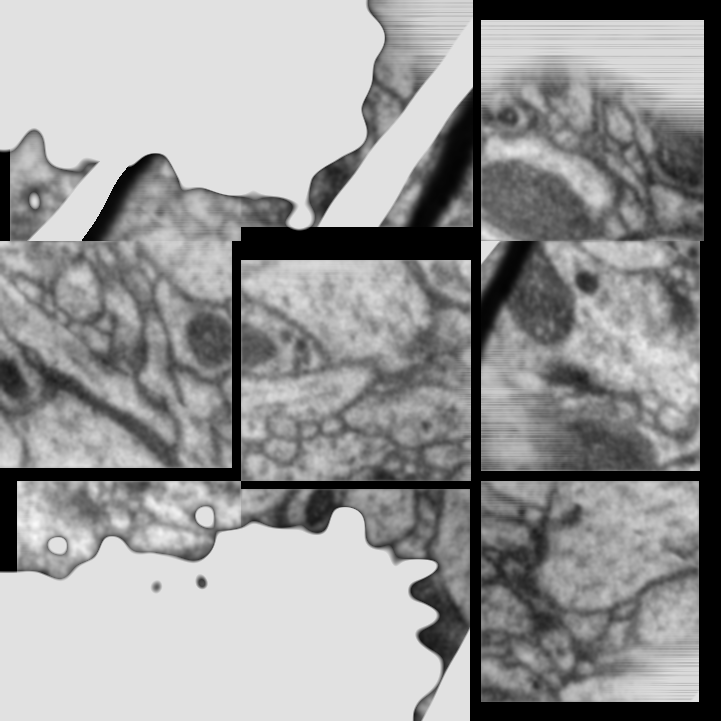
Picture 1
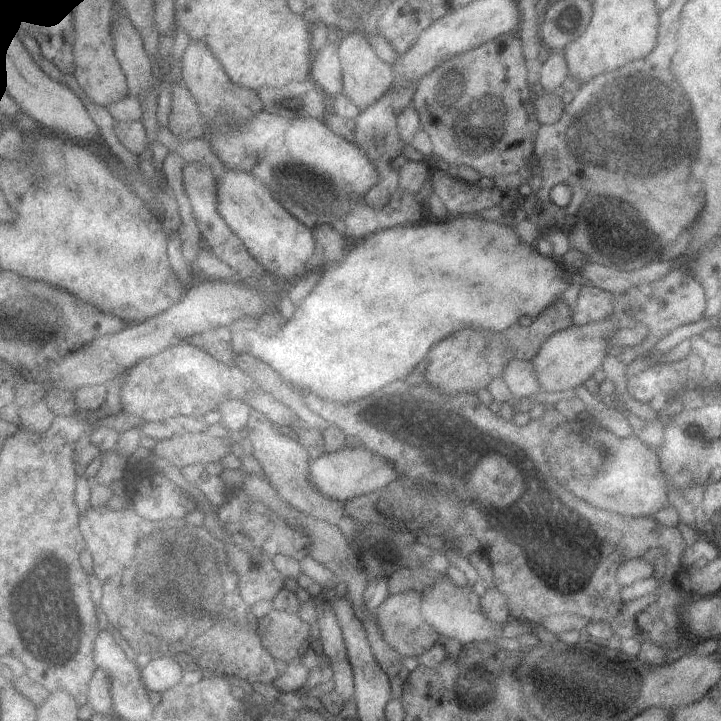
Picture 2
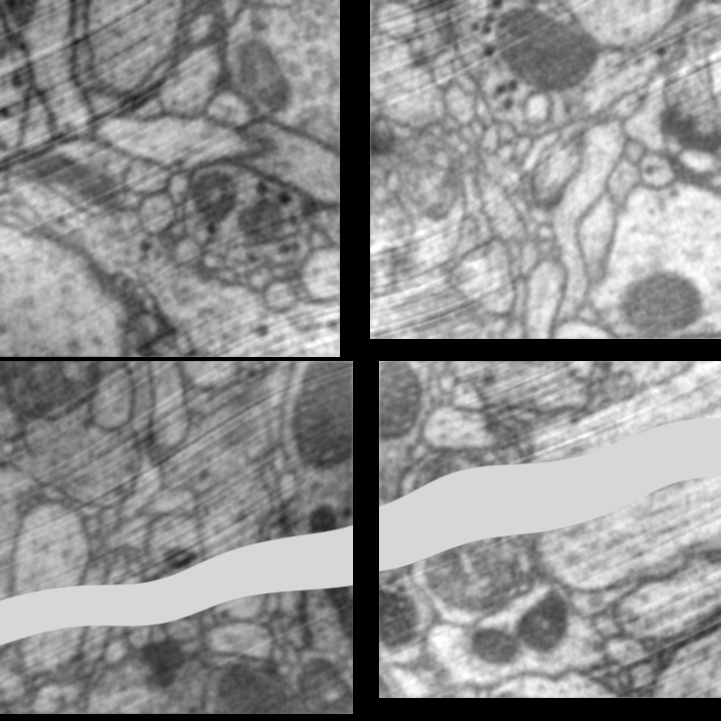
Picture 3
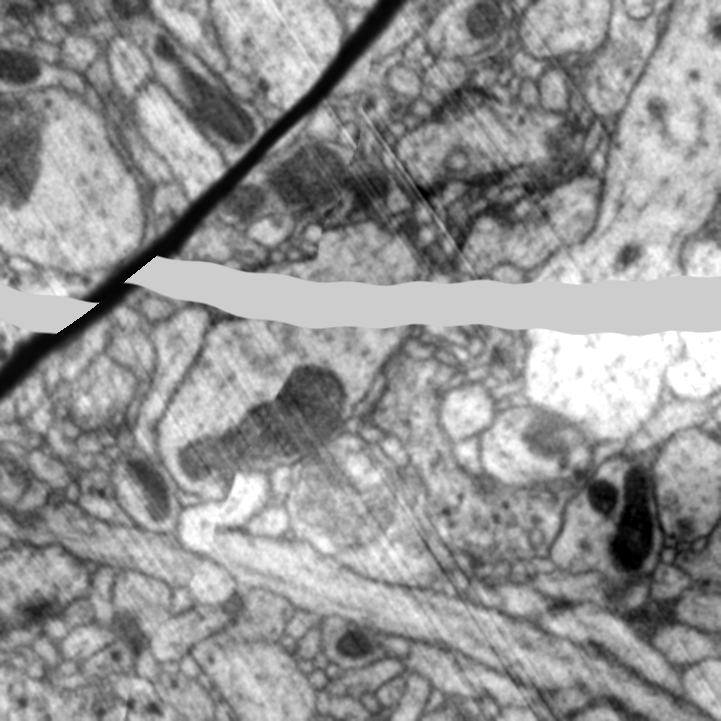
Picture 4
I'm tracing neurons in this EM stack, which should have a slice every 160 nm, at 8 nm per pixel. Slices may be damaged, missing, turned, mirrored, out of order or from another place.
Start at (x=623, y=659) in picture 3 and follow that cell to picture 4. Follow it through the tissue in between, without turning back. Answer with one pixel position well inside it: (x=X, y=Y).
(x=680, y=415)

